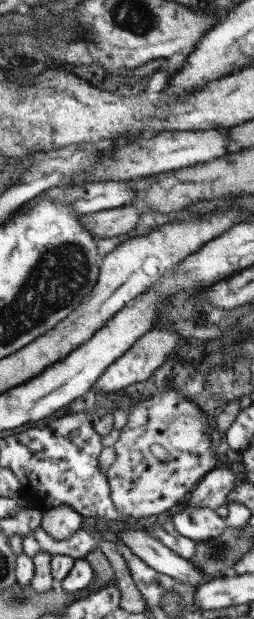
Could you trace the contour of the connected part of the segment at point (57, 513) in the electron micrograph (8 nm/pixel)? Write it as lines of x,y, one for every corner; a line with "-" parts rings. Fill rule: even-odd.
57,506
46,510
39,525
54,539
68,539
68,536
78,528
85,526
82,516
68,506

